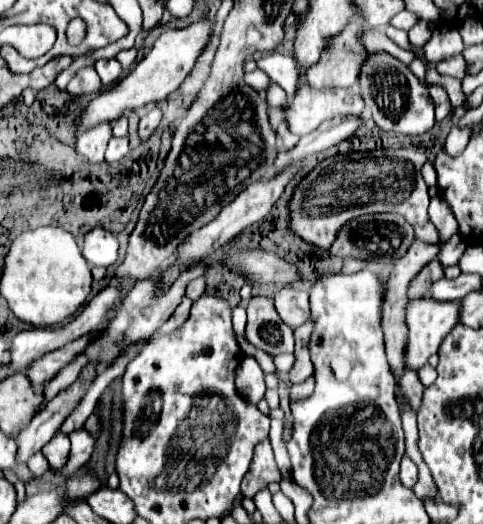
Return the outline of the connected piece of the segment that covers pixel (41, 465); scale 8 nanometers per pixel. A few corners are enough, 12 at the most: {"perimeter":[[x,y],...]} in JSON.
{"perimeter":[[42,453],[28,459],[34,479],[48,473],[48,461]]}

